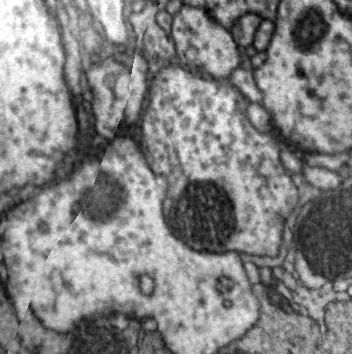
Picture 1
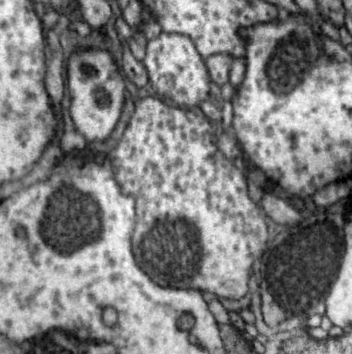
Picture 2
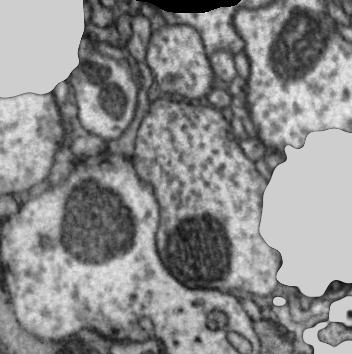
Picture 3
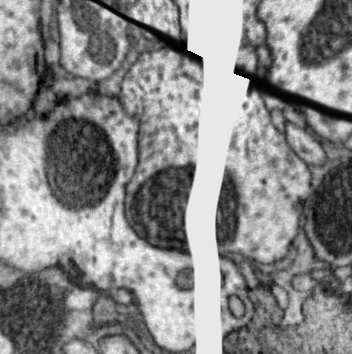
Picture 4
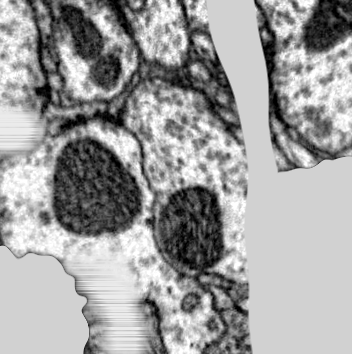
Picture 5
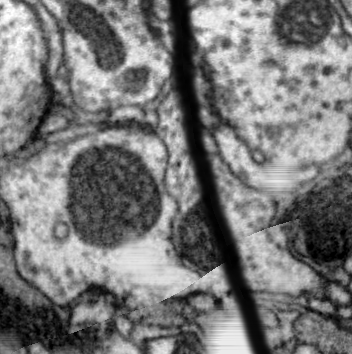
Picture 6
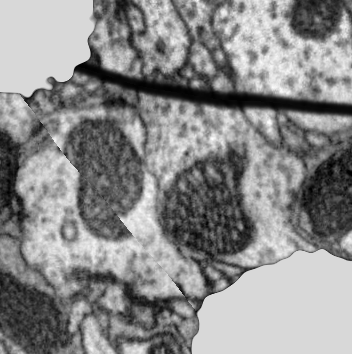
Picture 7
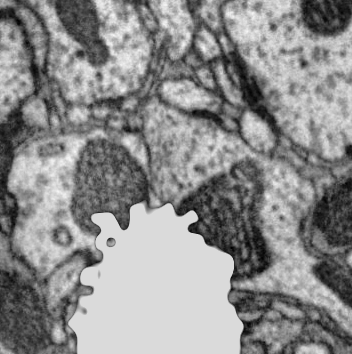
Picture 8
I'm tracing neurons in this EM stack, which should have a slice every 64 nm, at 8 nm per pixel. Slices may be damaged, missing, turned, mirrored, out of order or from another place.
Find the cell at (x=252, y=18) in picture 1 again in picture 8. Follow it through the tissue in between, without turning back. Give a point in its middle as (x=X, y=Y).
(x=208, y=48)

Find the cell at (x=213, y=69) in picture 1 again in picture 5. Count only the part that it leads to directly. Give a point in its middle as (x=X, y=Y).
(x=160, y=30)

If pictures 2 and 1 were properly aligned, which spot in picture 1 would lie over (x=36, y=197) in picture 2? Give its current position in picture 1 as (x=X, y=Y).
(x=57, y=193)

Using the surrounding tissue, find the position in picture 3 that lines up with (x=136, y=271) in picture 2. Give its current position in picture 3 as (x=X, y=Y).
(x=165, y=270)

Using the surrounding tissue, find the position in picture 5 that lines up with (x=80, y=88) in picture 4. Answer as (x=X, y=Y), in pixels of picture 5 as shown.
(x=86, y=114)

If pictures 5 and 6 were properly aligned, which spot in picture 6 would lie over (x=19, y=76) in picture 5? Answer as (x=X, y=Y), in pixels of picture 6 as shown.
(x=25, y=90)

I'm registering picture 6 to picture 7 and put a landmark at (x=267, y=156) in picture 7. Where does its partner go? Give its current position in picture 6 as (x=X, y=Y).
(x=238, y=193)

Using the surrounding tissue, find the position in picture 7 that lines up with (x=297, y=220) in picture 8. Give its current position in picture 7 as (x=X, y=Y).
(x=290, y=198)

